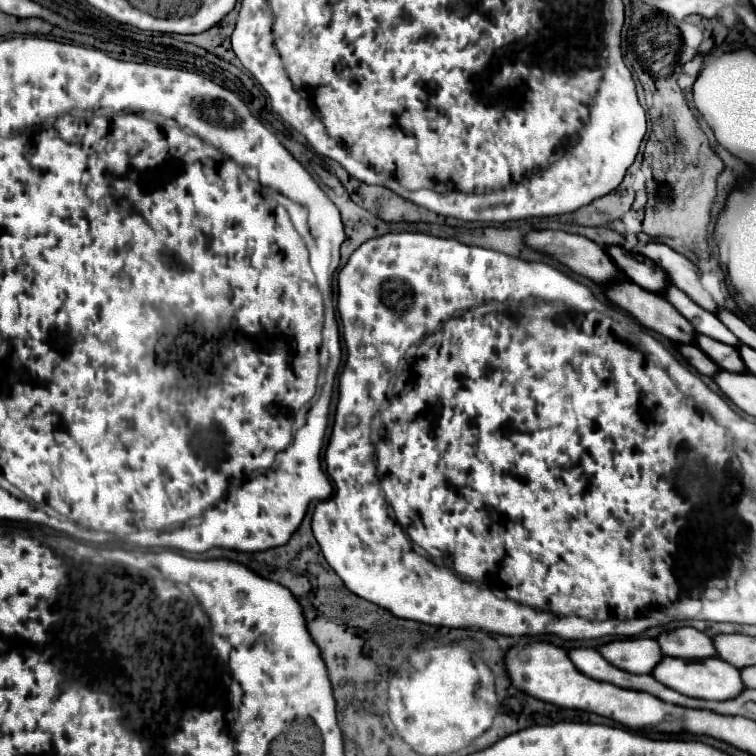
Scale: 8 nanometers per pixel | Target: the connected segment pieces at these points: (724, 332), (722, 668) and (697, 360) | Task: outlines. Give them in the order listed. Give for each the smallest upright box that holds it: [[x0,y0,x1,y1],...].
[[664,285,740,347],[652,655,744,701],[678,345,718,377]]

